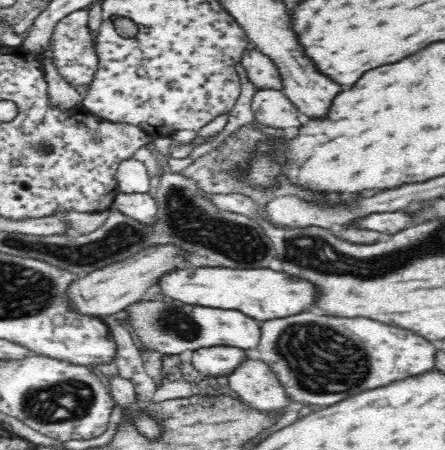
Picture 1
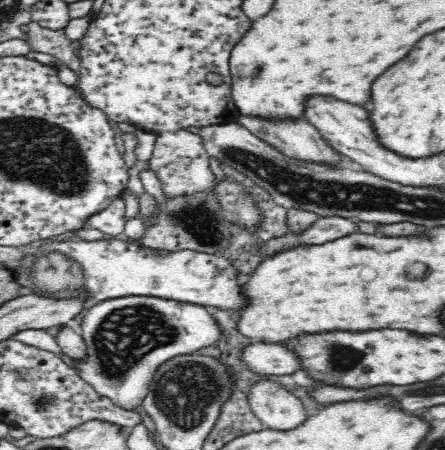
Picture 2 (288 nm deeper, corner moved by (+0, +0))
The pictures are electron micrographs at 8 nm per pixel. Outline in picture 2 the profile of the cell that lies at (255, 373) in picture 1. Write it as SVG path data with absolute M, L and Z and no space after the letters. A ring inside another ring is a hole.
M256 380L250 384L246 398L256 418L262 420L268 430L292 430L310 416L304 404L280 382Z

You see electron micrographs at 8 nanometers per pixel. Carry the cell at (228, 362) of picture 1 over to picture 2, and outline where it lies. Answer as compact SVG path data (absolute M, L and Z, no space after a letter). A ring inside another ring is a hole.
M252 342L242 348L238 360L242 362L242 366L246 366L248 372L262 376L270 376L270 374L288 376L302 370L298 358L292 356L284 348L284 344L276 344L276 342Z

